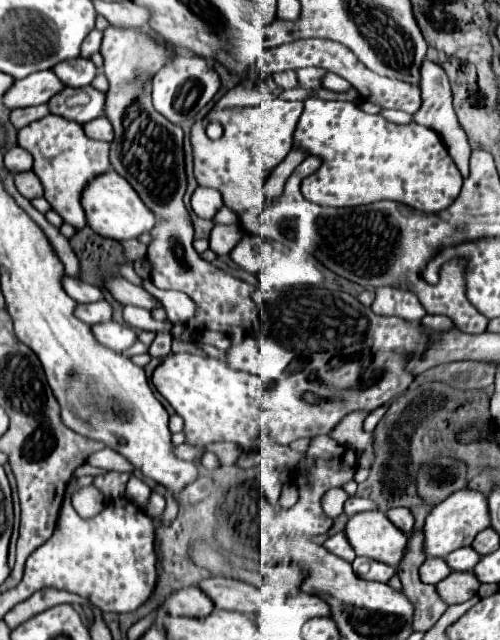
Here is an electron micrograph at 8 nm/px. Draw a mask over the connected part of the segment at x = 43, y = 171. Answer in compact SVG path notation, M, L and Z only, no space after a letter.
M47 115L23 127L19 131L17 141L23 149L27 149L33 155L35 159L33 173L41 179L45 187L45 199L49 201L49 205L63 217L65 223L83 229L85 213L81 207L81 195L93 177L103 175L107 173L107 169L111 169L109 163L111 145L87 137L83 125L79 125L77 121L67 121L65 117L55 117L55 115Z

